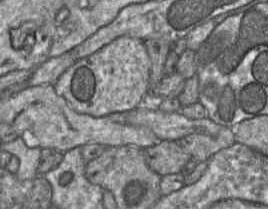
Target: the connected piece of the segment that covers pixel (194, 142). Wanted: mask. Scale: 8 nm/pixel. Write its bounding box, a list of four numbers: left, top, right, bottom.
[177,126,235,162]

